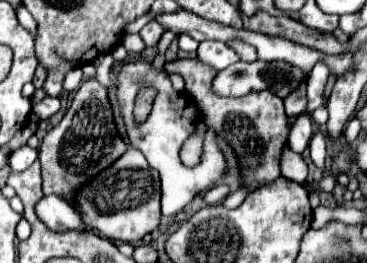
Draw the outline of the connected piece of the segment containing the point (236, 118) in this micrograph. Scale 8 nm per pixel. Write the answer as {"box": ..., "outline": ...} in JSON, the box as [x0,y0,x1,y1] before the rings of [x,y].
{"box":[166,59,288,191],"outline":[[[176,59],[174,63],[168,63],[166,69],[170,73],[178,73],[184,77],[186,91],[190,93],[196,107],[200,109],[204,123],[212,127],[214,133],[218,133],[222,139],[226,139],[228,145],[234,149],[238,157],[242,187],[250,187],[256,191],[280,177],[278,157],[284,143],[288,141],[288,117],[284,113],[282,99],[274,95],[274,91],[266,89],[238,99],[220,99],[210,89],[216,71],[202,65],[198,59]]]}

